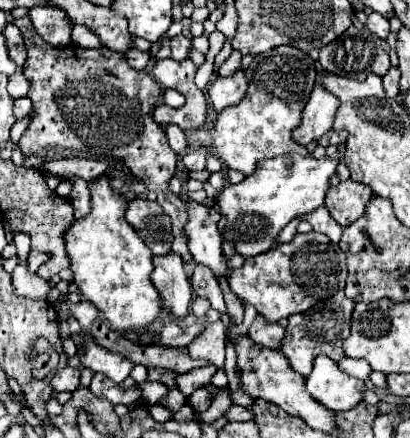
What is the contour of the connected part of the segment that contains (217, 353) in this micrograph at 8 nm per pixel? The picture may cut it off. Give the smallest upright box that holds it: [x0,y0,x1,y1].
[187,324,225,368]

